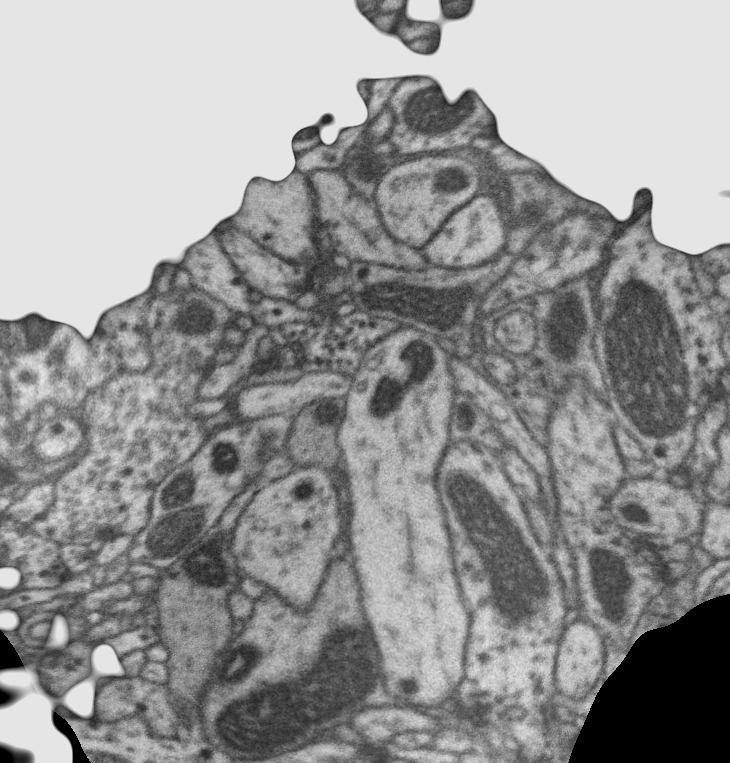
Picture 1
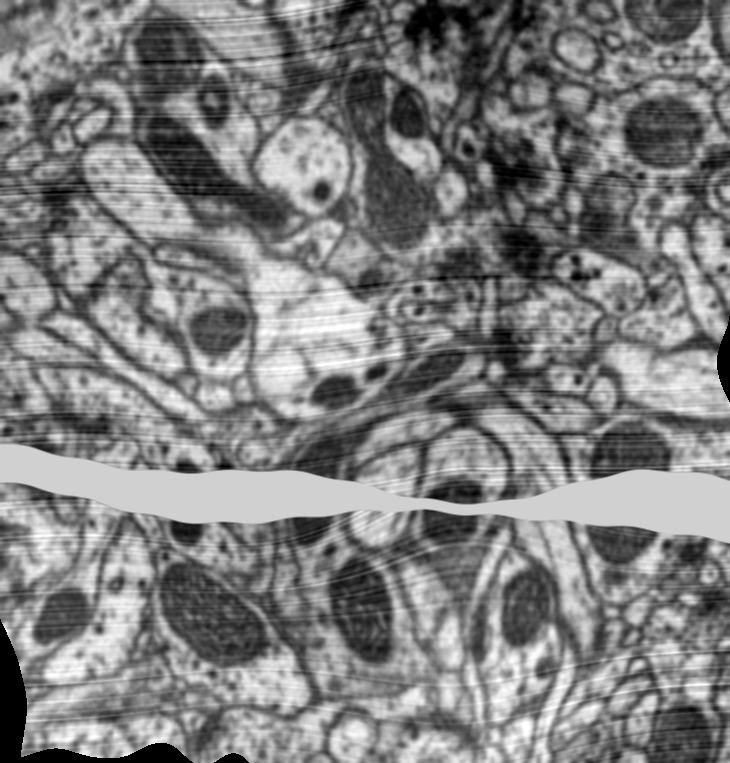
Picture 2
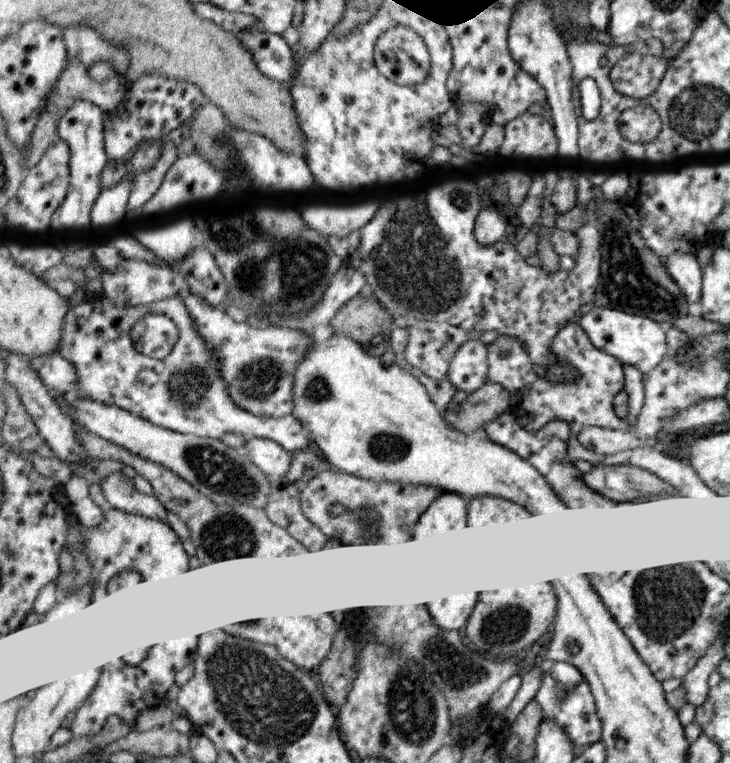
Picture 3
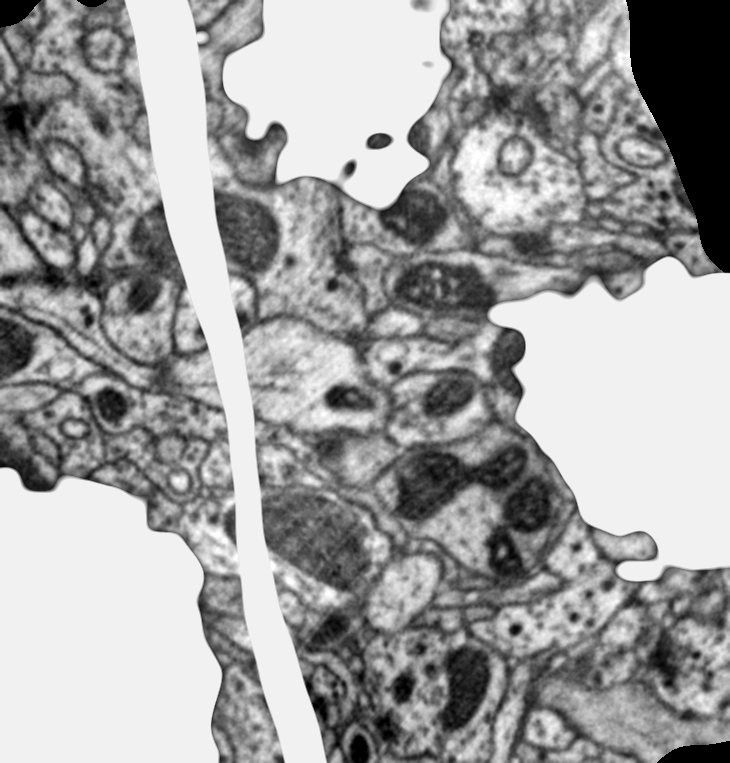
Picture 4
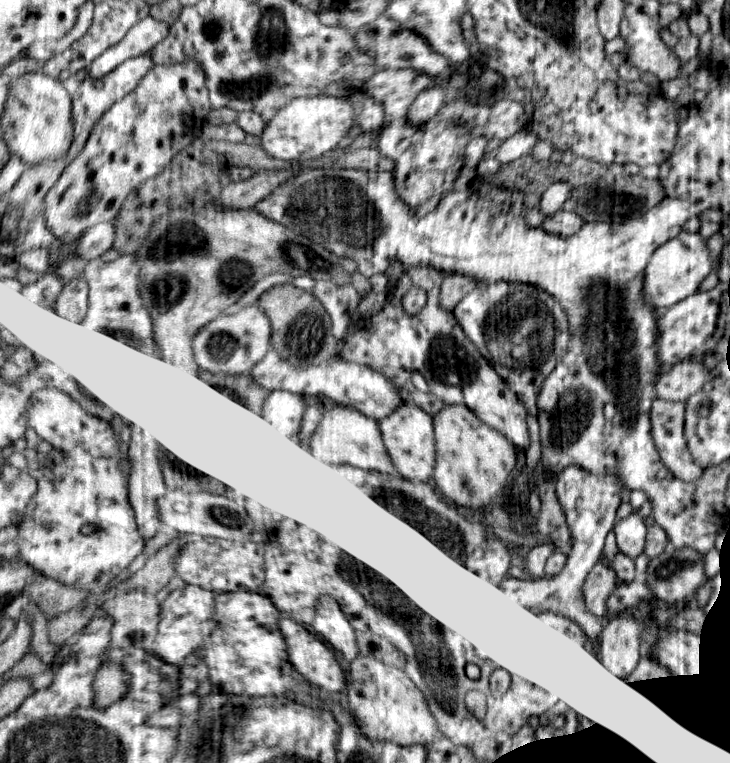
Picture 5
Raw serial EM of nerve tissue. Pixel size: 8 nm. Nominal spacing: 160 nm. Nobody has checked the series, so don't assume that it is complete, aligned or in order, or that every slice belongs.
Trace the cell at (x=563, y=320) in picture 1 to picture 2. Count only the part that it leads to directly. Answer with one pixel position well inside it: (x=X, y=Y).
(x=226, y=441)

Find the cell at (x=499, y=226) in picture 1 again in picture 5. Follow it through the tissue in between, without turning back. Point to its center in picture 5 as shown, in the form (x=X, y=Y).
(x=410, y=436)

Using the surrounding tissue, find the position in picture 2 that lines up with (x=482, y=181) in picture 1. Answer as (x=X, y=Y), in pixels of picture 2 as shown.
(x=424, y=561)

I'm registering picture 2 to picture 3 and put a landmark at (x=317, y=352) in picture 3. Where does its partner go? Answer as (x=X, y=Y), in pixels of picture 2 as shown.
(x=294, y=307)

